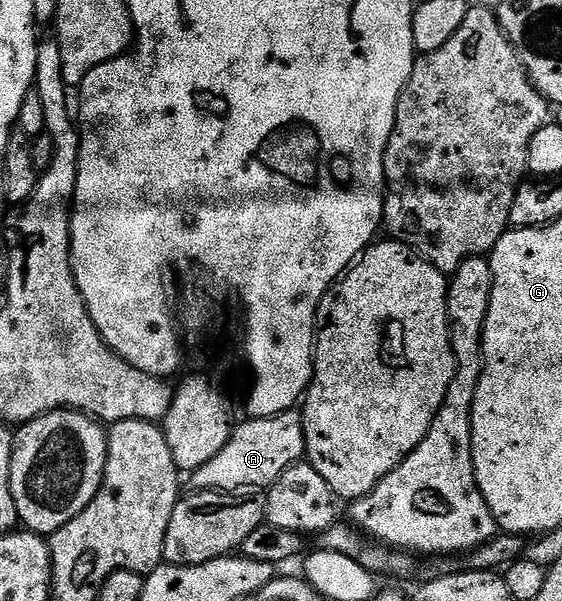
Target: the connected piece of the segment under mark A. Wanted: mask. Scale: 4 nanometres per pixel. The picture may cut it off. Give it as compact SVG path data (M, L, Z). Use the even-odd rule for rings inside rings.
M296 410L285 411L266 419L246 418L245 423L237 423L229 436L227 445L207 465L195 473L197 487L207 491L235 493L255 487L268 489L288 467L306 458L305 434L301 416Z

